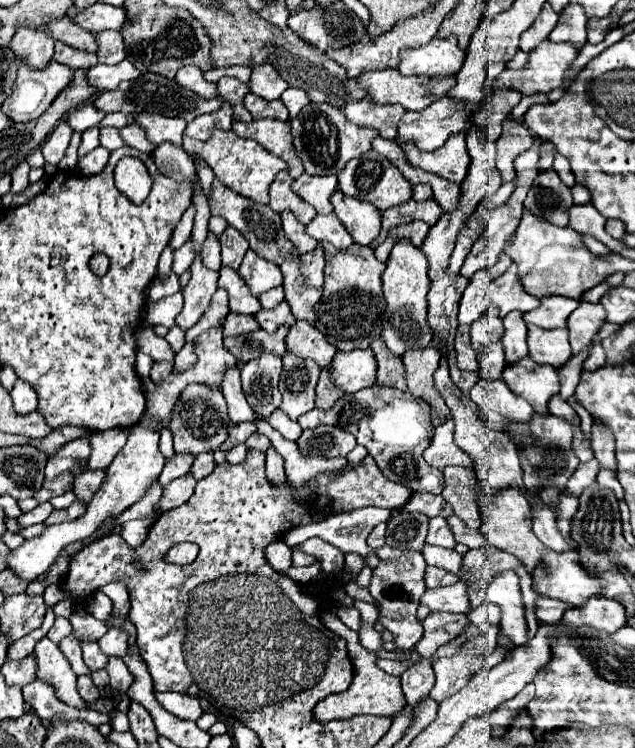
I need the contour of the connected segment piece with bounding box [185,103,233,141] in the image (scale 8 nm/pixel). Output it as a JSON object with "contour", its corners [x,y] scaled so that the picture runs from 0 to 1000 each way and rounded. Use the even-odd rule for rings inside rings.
{"contour":[[[351,138],[342,148],[323,151],[317,156],[304,159],[294,167],[291,180],[313,186],[313,189],[326,189],[339,172],[364,172],[364,167],[367,167],[367,144],[361,138]],[[348,156],[357,156],[357,159],[351,162]]]}

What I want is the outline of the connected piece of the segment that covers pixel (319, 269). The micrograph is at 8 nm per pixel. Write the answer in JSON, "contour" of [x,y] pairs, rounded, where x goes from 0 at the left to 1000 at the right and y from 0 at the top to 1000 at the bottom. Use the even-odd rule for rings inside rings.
{"contour":[[[499,328],[496,336],[480,338],[474,344],[474,362],[477,362],[477,368],[483,368],[487,381],[493,381],[493,384],[509,381],[509,360],[512,360],[512,338],[509,338],[506,328]]]}

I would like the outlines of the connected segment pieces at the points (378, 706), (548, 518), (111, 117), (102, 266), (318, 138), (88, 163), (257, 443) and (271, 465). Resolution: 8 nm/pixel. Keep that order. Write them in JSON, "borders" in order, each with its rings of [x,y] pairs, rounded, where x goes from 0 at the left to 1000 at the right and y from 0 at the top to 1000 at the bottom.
{"borders":[[[[524,811],[512,814],[512,820],[506,822],[509,833],[528,844],[531,849],[543,852],[546,857],[546,870],[550,870],[550,878],[553,878],[553,886],[559,892],[559,905],[556,905],[556,913],[550,916],[546,924],[540,926],[531,926],[531,929],[518,929],[515,934],[502,937],[493,948],[493,956],[499,964],[506,967],[518,967],[521,961],[550,961],[550,959],[559,959],[559,956],[625,956],[635,945],[638,945],[638,932],[635,932],[635,921],[631,921],[631,910],[628,905],[622,902],[613,902],[606,897],[600,897],[594,892],[594,876],[575,870],[565,860],[565,852],[559,844],[550,844],[550,838],[543,838],[524,820]]],[[[852,675],[849,680],[836,680],[836,694],[839,694],[839,713],[871,737],[906,737],[906,731],[883,715],[883,710],[874,702],[874,686]]],[[[172,151],[169,152],[159,164],[154,167],[156,171],[159,170],[197,170],[203,164],[203,156],[197,154],[197,151]]],[[[150,338],[150,341],[143,344],[140,357],[143,357],[146,365],[153,365],[153,368],[165,368],[165,365],[172,362],[172,344],[162,341],[162,338]]],[[[487,138],[465,159],[458,159],[458,172],[461,191],[487,234],[531,234],[546,215],[575,207],[584,199],[587,186],[597,180],[597,175],[584,170],[569,170],[546,162],[534,143],[518,138]]],[[[153,197],[150,202],[143,202],[140,207],[134,207],[134,213],[124,215],[124,231],[131,234],[146,234],[153,229],[165,226],[165,218],[172,213],[172,202],[165,197]]],[[[402,579],[402,582],[395,582],[395,584],[386,590],[386,595],[389,595],[392,600],[402,600],[402,603],[408,603],[408,606],[417,606],[417,603],[427,598],[424,587],[420,587],[417,582],[411,582],[411,579]]],[[[427,598],[420,606],[420,643],[430,648],[446,648],[449,646],[449,630],[446,630],[446,611],[433,606]]]]}

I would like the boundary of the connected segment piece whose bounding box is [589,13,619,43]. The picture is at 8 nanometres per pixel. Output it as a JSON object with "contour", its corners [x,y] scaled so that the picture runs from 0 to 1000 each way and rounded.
{"contour":[[[965,17],[953,25],[931,25],[928,28],[928,55],[943,57],[946,49],[953,49],[953,44],[972,33],[972,28],[975,28],[975,23]]]}

